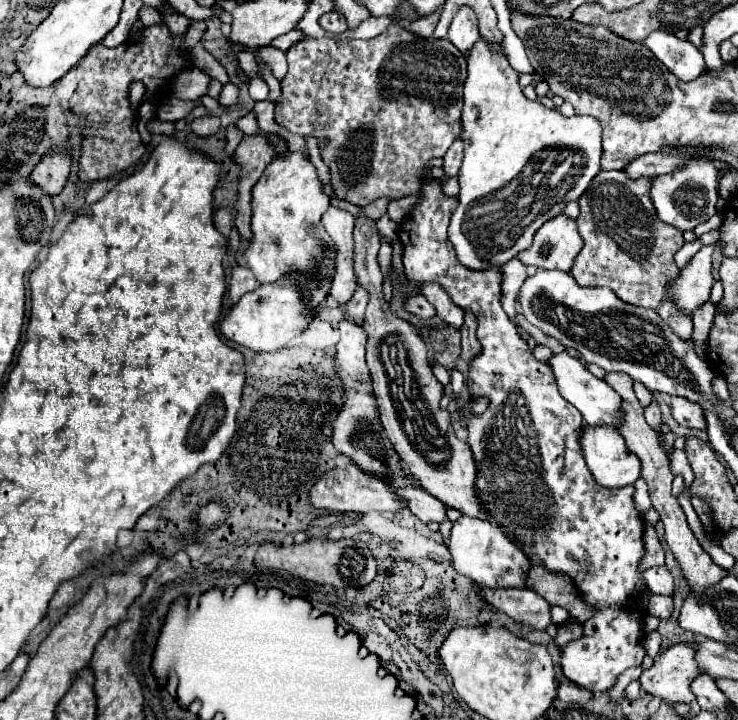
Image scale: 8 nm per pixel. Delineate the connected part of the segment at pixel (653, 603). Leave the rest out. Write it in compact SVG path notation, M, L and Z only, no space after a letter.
M650 596L650 604L648 604L648 614L656 616L656 618L668 618L672 614L672 596Z

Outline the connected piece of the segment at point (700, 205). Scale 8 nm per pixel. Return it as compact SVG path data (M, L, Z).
M688 160L682 168L652 178L650 188L652 204L656 214L662 222L678 228L678 230L692 230L700 222L710 220L716 214L716 200L718 200L718 168L712 162L702 160Z

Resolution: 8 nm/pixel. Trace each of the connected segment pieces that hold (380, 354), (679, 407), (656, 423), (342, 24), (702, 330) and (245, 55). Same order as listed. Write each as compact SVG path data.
M356 218L356 228L354 228L354 240L356 240L356 256L354 256L354 268L358 276L358 284L364 286L370 292L370 302L366 308L366 320L364 320L364 330L368 332L368 344L366 344L366 362L374 380L374 394L376 402L380 406L380 420L384 430L388 432L388 438L392 438L392 444L396 446L396 452L400 454L402 462L406 462L408 470L424 488L428 494L438 498L450 508L456 508L464 516L476 516L488 520L484 510L480 510L480 504L476 502L474 494L474 478L476 478L476 464L474 458L468 450L468 444L458 440L452 422L450 422L450 412L446 408L440 408L440 398L444 394L442 384L436 380L432 374L432 368L426 362L426 344L418 336L416 326L400 320L390 306L382 298L382 272L378 266L378 250L380 250L380 238L376 232L376 222L368 218Z
M674 396L670 400L670 406L672 406L672 416L680 426L688 426L692 430L704 430L704 414L700 414L700 410L692 406L692 402Z
M652 398L652 402L650 402L650 406L644 408L644 418L646 418L646 422L648 422L652 428L660 430L662 416L660 416L660 406L658 406L658 402L656 402L654 398Z
M332 10L332 12L324 14L324 16L320 18L320 26L322 26L328 34L340 34L340 32L344 32L344 30L348 28L344 14L340 14L338 10Z
M706 302L702 304L702 308L696 310L696 314L692 316L694 320L694 334L692 334L692 340L696 342L696 350L698 354L704 358L704 342L708 338L708 330L712 326L712 318L716 314L716 306L712 302Z
M242 52L242 54L238 54L238 60L240 60L242 70L244 70L250 78L256 78L256 76L258 76L258 68L256 68L256 60L254 60L252 52Z

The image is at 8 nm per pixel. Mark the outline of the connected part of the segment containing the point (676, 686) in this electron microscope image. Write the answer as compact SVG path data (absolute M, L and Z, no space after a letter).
M678 642L678 644L672 644L670 648L662 650L652 668L644 670L640 674L640 684L642 688L652 694L652 696L658 696L662 700L668 700L668 702L692 702L694 700L694 694L690 692L690 684L696 676L702 674L702 668L698 666L696 662L696 650L698 650L698 642Z

